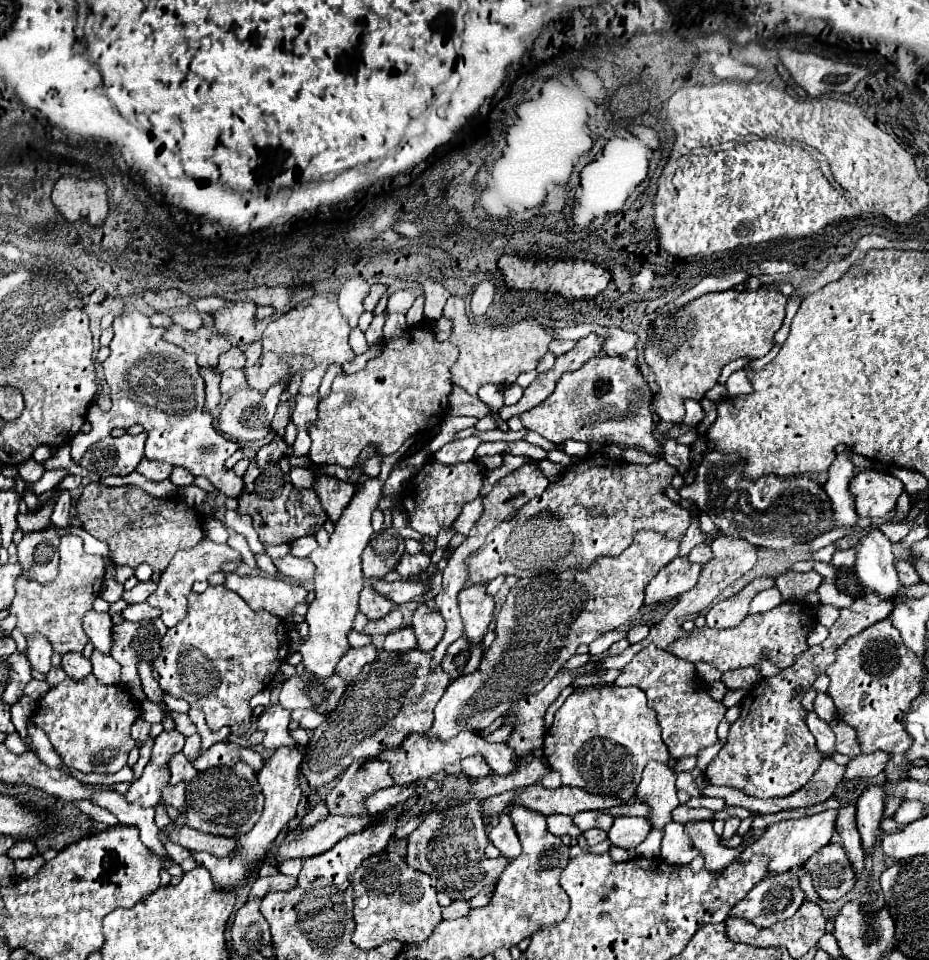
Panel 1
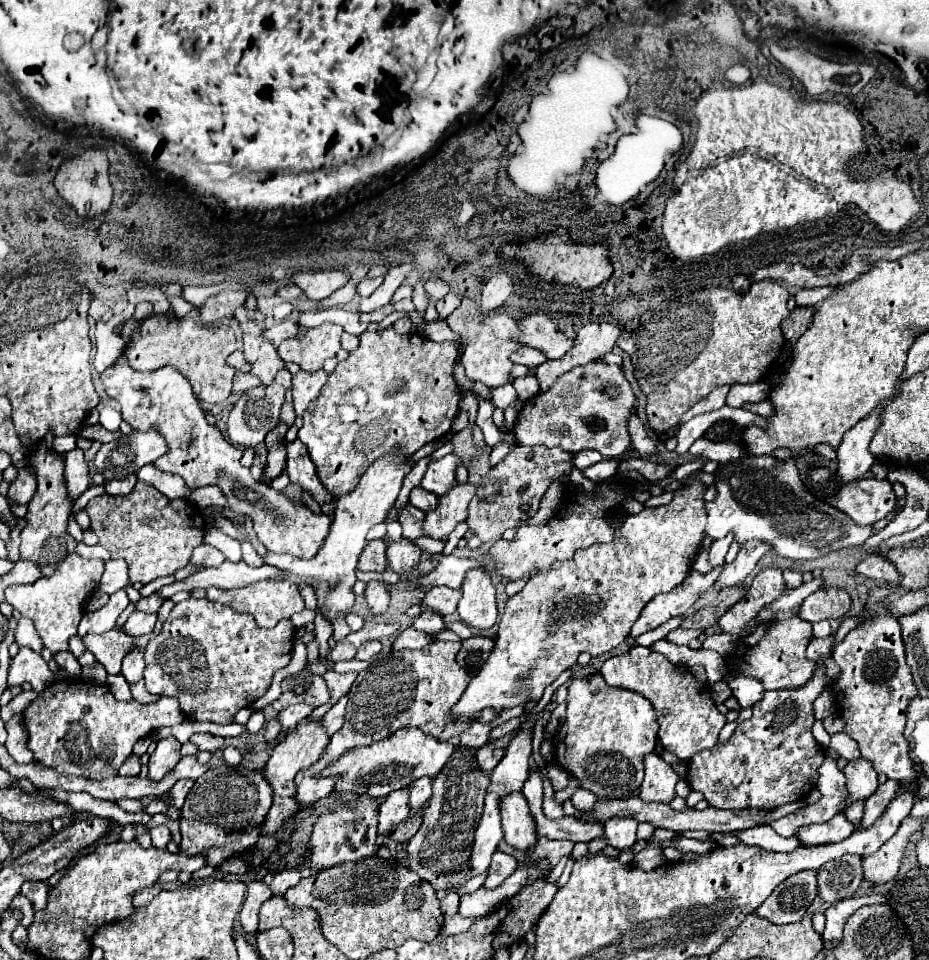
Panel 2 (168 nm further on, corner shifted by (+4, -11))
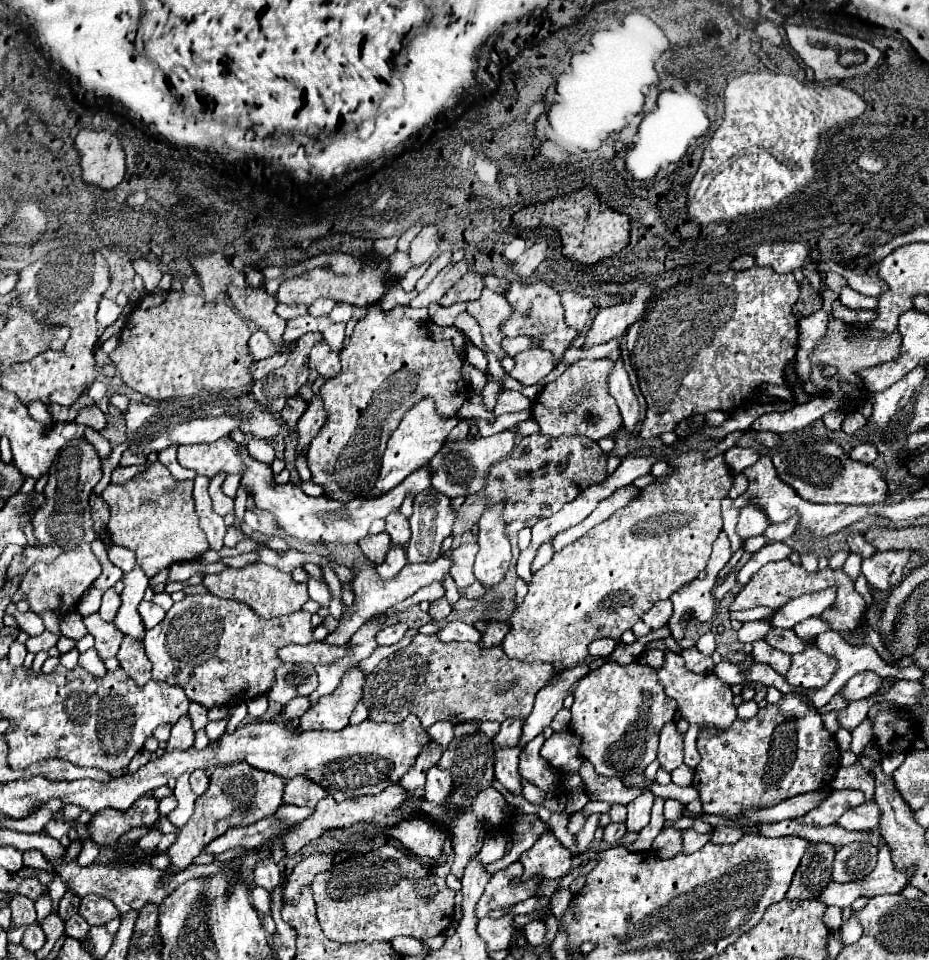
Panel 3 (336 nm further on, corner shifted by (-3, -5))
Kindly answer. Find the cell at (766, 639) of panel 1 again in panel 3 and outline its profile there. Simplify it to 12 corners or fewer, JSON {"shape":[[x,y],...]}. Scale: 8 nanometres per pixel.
{"shape":[[813,640],[791,656],[789,684],[823,688],[835,674],[837,660]]}

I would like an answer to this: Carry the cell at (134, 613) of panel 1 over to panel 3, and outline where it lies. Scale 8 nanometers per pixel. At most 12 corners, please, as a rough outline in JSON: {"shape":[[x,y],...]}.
{"shape":[[153,602],[139,604],[147,630],[165,618],[165,610]]}

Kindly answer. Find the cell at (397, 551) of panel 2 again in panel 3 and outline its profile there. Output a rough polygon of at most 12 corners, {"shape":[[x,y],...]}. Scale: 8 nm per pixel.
{"shape":[[401,512],[389,514],[387,534],[391,542],[407,546],[409,520]]}

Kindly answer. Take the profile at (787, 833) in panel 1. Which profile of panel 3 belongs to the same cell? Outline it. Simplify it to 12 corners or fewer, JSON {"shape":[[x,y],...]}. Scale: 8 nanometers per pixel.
{"shape":[[871,800],[837,820],[845,830],[875,830],[881,810]]}

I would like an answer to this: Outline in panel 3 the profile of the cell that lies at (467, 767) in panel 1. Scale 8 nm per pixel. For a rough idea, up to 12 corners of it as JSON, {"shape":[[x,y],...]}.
{"shape":[[505,720],[493,738],[495,748],[517,746],[523,720]]}

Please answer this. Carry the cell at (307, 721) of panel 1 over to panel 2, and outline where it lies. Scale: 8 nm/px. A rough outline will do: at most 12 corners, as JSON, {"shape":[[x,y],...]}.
{"shape":[[347,696],[322,716],[330,736],[342,728]]}

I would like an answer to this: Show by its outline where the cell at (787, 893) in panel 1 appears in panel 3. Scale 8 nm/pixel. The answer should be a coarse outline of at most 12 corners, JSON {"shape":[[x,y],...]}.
{"shape":[[809,842],[787,900],[815,898],[831,882],[835,846]]}

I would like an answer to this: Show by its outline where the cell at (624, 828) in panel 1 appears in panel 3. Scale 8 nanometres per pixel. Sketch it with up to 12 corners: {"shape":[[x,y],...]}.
{"shape":[[643,792],[627,804],[627,830],[639,832],[649,824],[653,800]]}

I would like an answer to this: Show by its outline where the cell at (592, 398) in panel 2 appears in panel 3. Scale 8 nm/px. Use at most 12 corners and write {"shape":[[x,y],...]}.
{"shape":[[579,360],[533,400],[545,436],[615,436],[613,360]]}

